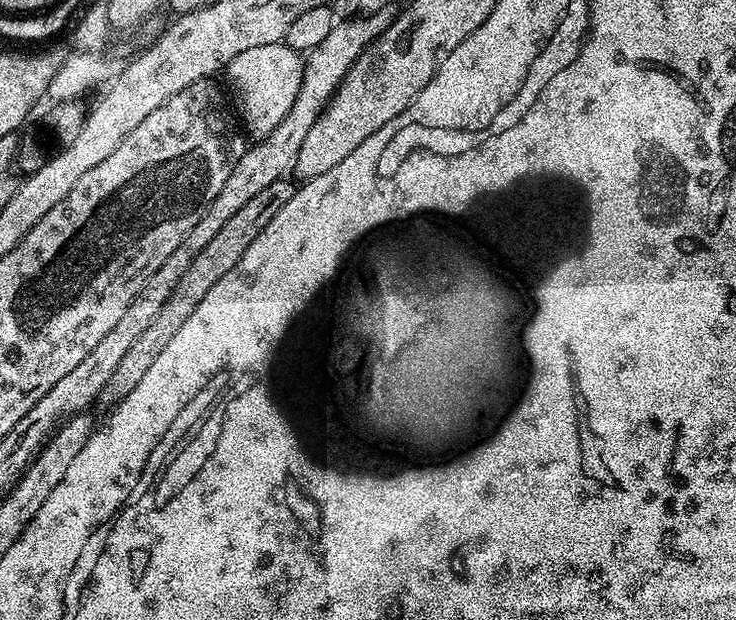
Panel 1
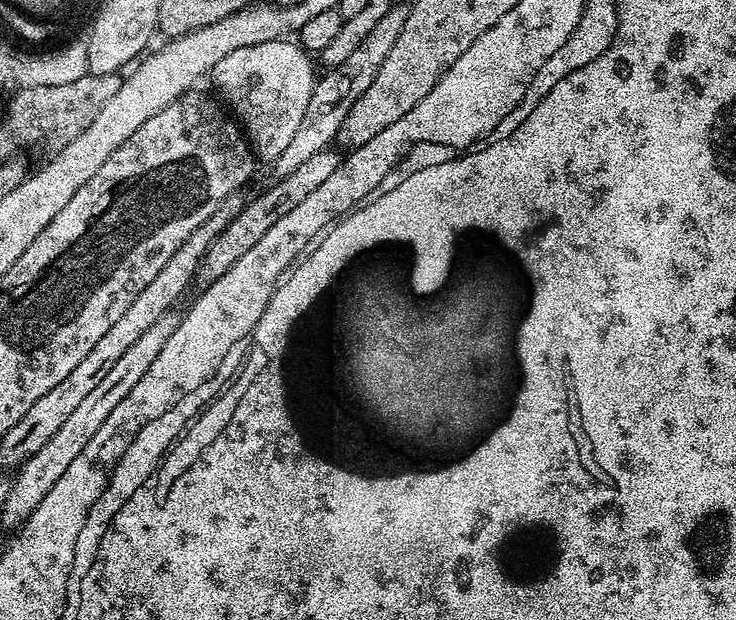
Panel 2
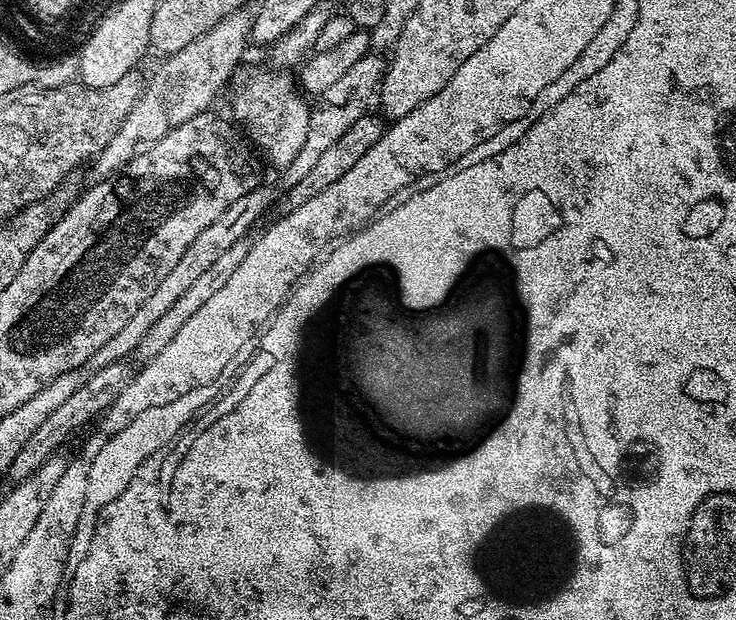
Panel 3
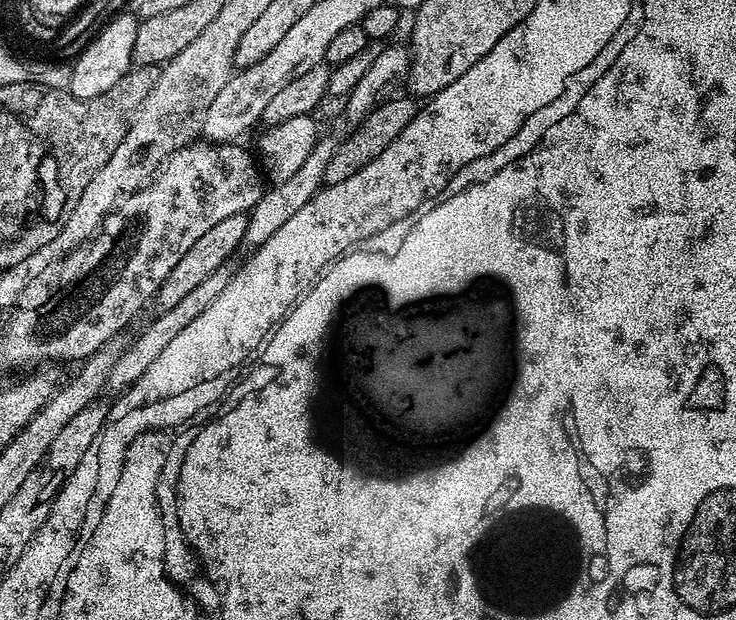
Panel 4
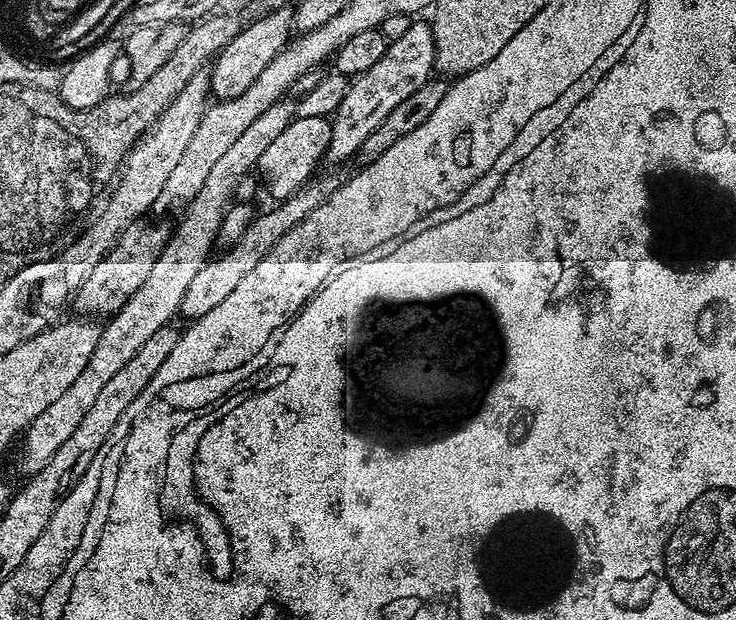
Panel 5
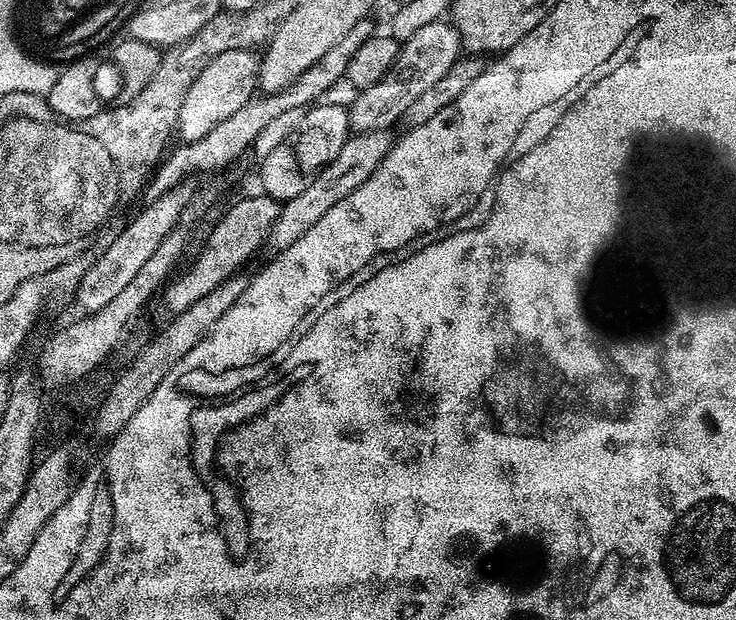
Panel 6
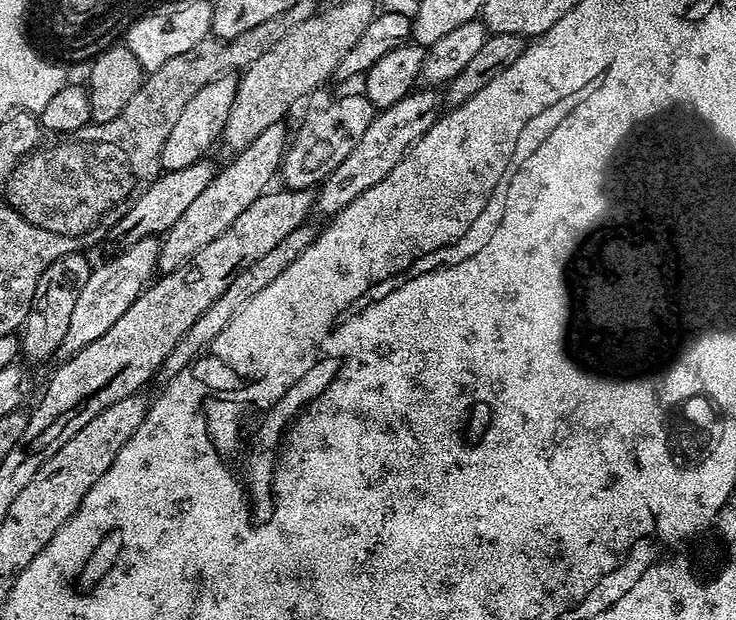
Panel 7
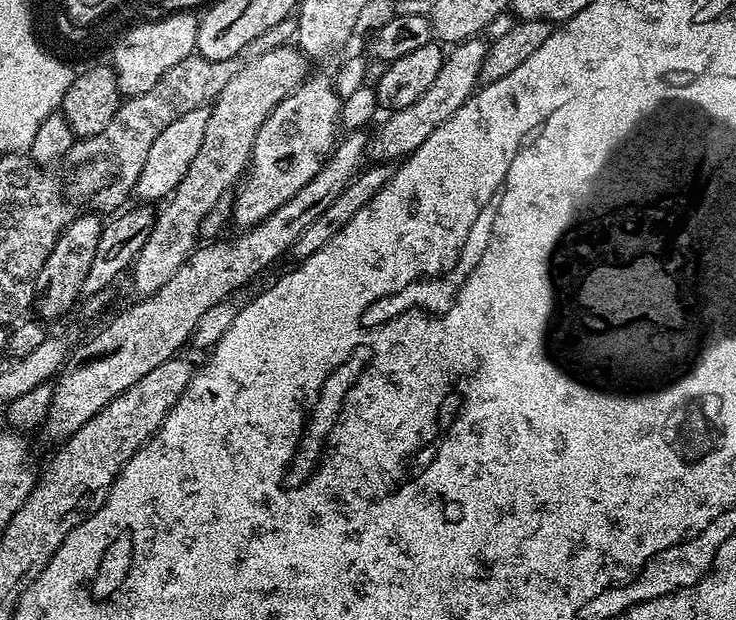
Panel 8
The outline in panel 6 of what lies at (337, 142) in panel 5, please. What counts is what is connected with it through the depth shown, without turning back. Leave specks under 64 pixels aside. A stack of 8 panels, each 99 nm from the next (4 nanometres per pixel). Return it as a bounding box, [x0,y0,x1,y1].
[349,19,461,133]

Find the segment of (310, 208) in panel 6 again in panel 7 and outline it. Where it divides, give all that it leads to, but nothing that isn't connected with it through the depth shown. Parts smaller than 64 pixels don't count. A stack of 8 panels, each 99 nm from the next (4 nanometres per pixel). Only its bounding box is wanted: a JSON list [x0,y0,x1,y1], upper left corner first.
[318,86,438,218]

